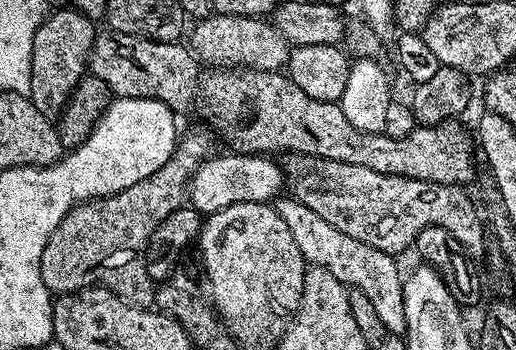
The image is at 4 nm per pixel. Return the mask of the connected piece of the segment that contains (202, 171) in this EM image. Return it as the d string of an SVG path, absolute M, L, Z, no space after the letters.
M265 154L228 155L217 157L214 155L197 168L197 173L191 181L191 204L198 212L202 214L218 212L239 202L263 204L282 195L281 168L273 161L276 159Z

